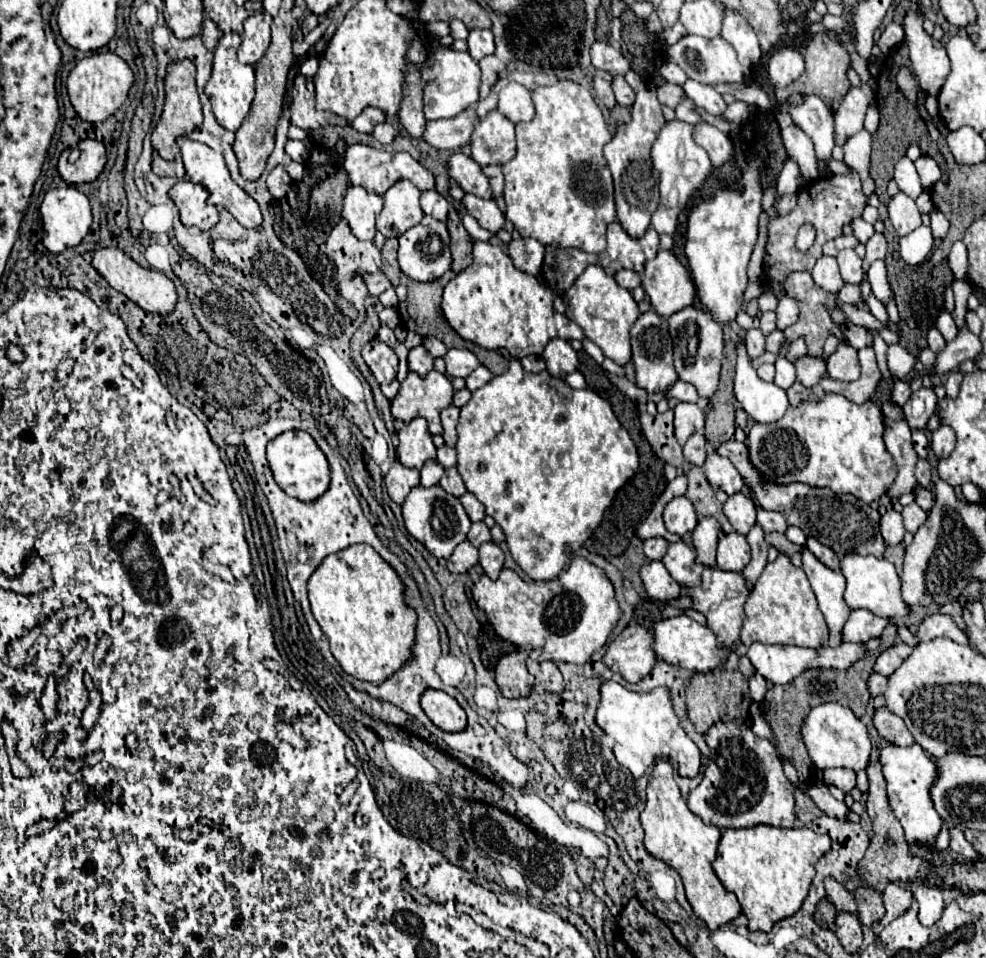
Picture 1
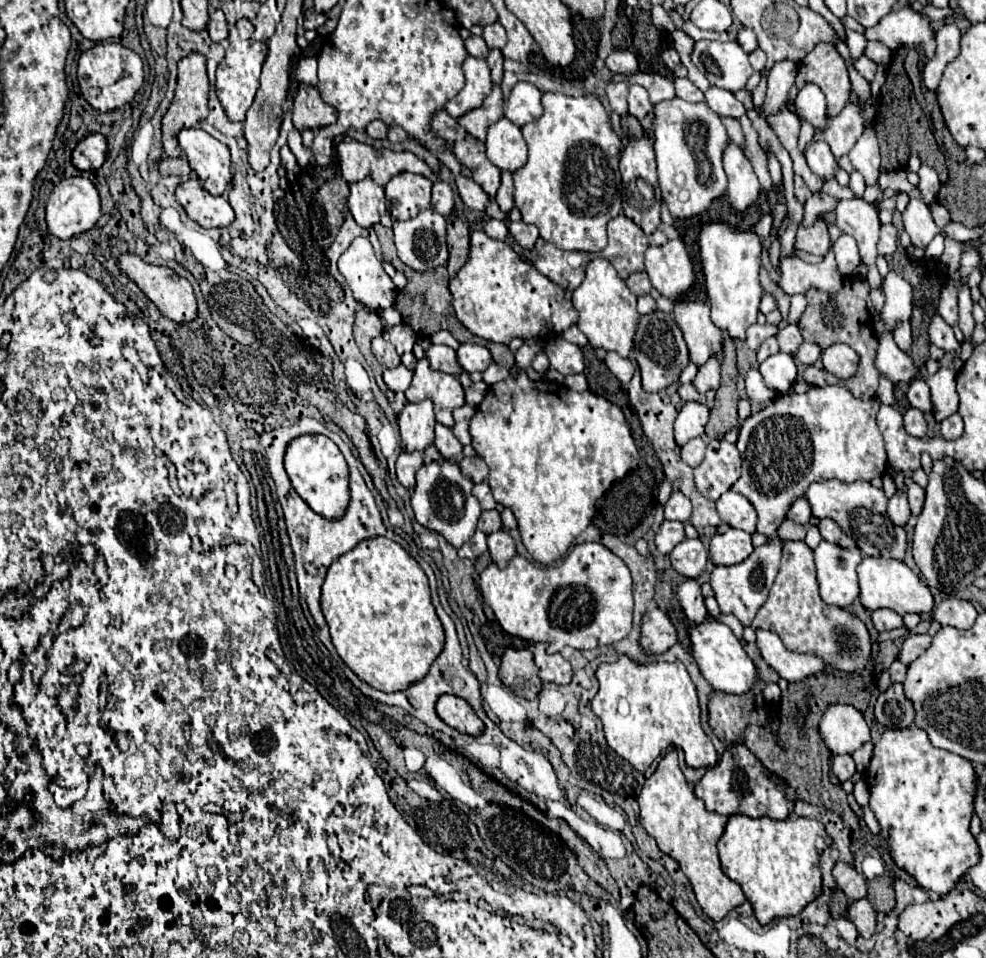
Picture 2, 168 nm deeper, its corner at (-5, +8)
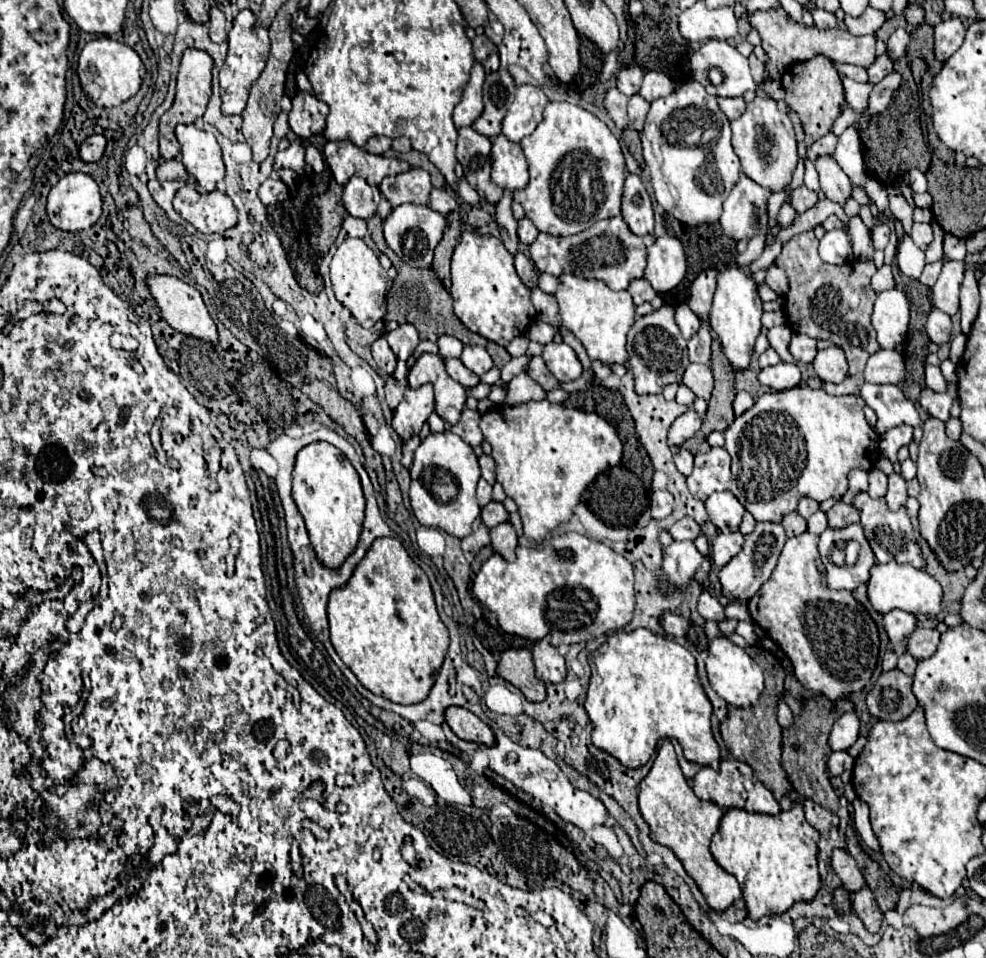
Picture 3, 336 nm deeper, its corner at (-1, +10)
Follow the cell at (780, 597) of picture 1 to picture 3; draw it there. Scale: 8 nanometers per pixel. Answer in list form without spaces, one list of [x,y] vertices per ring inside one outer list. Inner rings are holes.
[[[805,532],[785,542],[777,568],[749,602],[749,612],[787,654],[805,688],[837,700],[869,684],[879,652],[877,626],[851,592],[829,590],[815,534]]]

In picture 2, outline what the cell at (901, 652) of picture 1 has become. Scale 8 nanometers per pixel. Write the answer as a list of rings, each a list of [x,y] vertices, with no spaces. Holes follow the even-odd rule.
[[[913,634],[913,636],[909,636],[909,638],[903,642],[903,646],[901,646],[899,660],[901,660],[903,664],[911,664],[913,660],[917,660],[917,658],[929,648],[931,640],[933,640],[933,638],[931,638],[929,634]]]

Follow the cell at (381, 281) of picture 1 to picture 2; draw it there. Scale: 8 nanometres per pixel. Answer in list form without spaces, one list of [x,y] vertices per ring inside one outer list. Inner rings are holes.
[[[355,238],[351,242],[351,246],[339,256],[337,260],[337,266],[339,266],[339,272],[345,276],[351,292],[353,292],[353,298],[357,302],[361,302],[367,310],[373,310],[373,312],[381,312],[389,306],[393,306],[397,296],[397,286],[393,284],[393,280],[387,276],[387,272],[383,270],[381,266],[381,260],[375,256],[375,250],[373,246],[369,244],[369,240],[365,238]]]

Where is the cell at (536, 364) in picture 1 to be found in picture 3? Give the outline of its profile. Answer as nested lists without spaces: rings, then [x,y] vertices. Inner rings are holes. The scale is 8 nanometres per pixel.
[[[533,356],[531,358],[527,372],[529,372],[529,376],[535,382],[539,382],[543,386],[543,390],[553,390],[553,388],[559,386],[559,382],[553,378],[553,374],[549,374],[549,370],[547,370],[547,366],[545,366],[545,362],[543,362],[541,356]]]

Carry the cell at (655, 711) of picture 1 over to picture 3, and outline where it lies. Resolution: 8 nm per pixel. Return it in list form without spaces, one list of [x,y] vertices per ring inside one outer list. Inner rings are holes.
[[[637,628],[633,632],[611,634],[605,644],[589,656],[589,666],[591,682],[587,688],[585,710],[593,724],[593,744],[597,748],[609,752],[627,768],[641,768],[655,752],[659,740],[675,738],[689,762],[711,766],[713,770],[719,768],[719,746],[711,734],[709,722],[711,704],[699,684],[695,658],[689,650],[663,636],[655,636],[649,630]]]

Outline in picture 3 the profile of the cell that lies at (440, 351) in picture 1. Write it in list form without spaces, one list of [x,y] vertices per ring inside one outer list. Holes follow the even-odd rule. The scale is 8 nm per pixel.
[[[443,334],[443,336],[439,336],[437,340],[437,346],[439,346],[439,354],[445,358],[445,356],[455,356],[455,358],[459,358],[461,356],[461,350],[463,350],[463,344],[457,340],[457,338],[453,338],[453,336],[447,336],[447,334]]]

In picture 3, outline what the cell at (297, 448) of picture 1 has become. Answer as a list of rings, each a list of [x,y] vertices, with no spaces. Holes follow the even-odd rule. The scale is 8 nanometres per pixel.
[[[317,440],[303,446],[297,452],[293,468],[293,500],[305,520],[317,558],[325,566],[341,566],[357,544],[365,510],[365,498],[355,468],[329,442]]]

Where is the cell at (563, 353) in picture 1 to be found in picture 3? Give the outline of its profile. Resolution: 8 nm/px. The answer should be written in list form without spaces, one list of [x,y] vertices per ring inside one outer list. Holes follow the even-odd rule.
[[[549,342],[549,344],[545,344],[543,360],[545,360],[547,368],[551,370],[551,374],[559,382],[577,380],[581,376],[581,372],[583,372],[575,350],[565,342]]]

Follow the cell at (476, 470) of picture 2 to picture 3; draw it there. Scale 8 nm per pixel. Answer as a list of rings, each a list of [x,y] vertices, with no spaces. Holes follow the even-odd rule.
[[[483,454],[479,458],[479,466],[481,466],[481,478],[485,478],[489,484],[493,484],[495,482],[495,462],[493,462],[493,458]]]

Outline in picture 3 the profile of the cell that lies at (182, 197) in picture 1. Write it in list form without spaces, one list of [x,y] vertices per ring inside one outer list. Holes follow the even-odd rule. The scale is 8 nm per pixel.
[[[193,182],[177,190],[173,208],[203,234],[223,232],[237,224],[237,210],[227,194],[219,190],[201,194]]]

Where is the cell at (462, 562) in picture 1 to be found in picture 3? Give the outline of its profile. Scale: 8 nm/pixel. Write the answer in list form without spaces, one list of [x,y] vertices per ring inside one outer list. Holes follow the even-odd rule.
[[[477,518],[473,522],[473,532],[461,540],[463,552],[479,552],[483,546],[487,546],[489,540],[489,528],[483,526],[483,522]]]

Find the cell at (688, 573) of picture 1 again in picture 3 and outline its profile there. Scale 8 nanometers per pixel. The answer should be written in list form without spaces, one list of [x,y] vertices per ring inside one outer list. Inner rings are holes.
[[[671,542],[663,550],[663,572],[671,586],[683,588],[693,580],[695,570],[701,564],[701,554],[693,542]]]

